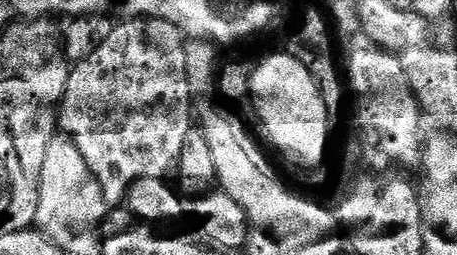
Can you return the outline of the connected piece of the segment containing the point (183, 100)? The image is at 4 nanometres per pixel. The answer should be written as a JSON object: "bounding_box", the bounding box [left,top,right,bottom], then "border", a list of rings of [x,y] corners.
{"bounding_box":[57,16,193,208],"border":[[[131,16],[123,21],[127,22],[121,23],[120,26],[119,23],[112,25],[109,37],[106,38],[105,44],[101,44],[101,48],[97,48],[97,52],[92,52],[87,59],[74,63],[70,67],[63,101],[59,103],[57,111],[58,129],[66,137],[71,138],[73,144],[77,144],[77,152],[81,152],[81,160],[85,160],[85,164],[89,166],[89,172],[93,172],[97,184],[101,184],[101,192],[105,196],[108,207],[111,208],[119,208],[126,203],[129,188],[137,180],[142,178],[170,179],[170,174],[172,177],[178,171],[181,148],[185,148],[185,136],[189,136],[189,132],[193,128],[193,106],[191,110],[193,91],[185,72],[185,35],[183,31],[178,30],[169,20],[161,20],[160,18]]]}

